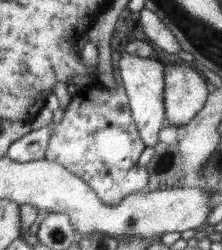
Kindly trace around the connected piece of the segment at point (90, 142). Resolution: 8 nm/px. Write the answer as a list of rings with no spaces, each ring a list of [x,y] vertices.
[[[122,81],[109,88],[100,82],[81,87],[71,98],[59,123],[51,130],[46,159],[64,166],[87,183],[109,206],[117,206],[124,196],[145,190],[148,170],[138,165],[145,148],[137,132],[129,99]]]

